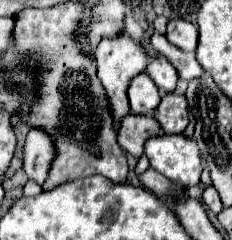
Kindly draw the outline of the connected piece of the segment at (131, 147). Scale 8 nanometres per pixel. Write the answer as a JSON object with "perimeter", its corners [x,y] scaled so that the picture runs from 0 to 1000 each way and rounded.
{"perimeter":[[[560,475],[526,492],[509,533],[509,600],[569,642],[578,658],[603,658],[621,642],[621,600],[638,575],[690,558],[690,517],[672,517],[664,483],[586,483]]]}

